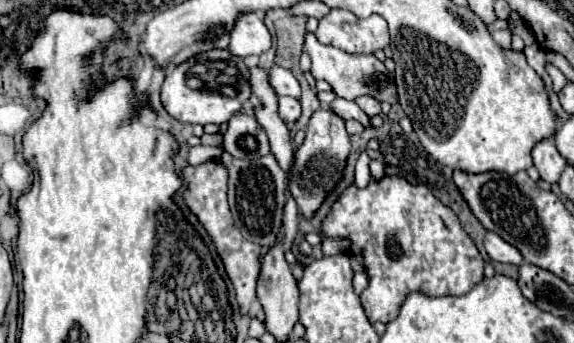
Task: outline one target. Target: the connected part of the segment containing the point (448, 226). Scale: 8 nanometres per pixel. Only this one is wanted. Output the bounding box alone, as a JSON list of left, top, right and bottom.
[323,176,483,324]

